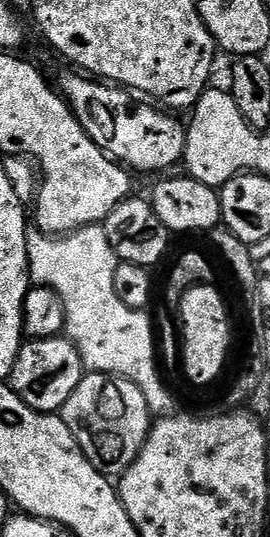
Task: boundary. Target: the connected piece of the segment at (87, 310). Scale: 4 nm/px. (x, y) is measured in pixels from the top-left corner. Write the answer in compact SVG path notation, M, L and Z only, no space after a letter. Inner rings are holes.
M91 226L79 228L78 231L65 236L51 238L44 232L27 231L28 262L30 263L30 279L37 287L51 288L60 298L64 306L65 339L76 346L81 354L83 367L87 371L118 375L132 381L145 396L151 415L161 418L174 411L174 398L164 386L156 366L154 356L154 328L146 317L145 311L124 306L120 298L116 298L116 270L119 266L118 255L106 237L105 227Z

